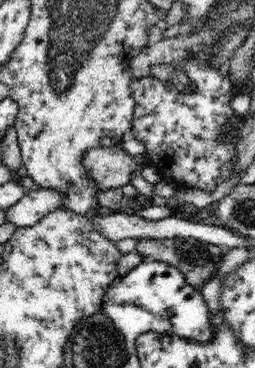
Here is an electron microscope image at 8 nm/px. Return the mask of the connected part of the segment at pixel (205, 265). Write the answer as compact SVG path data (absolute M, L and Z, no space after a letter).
M195 238L140 239L134 251L142 258L168 263L184 273L193 287L204 286L216 272L225 247Z

